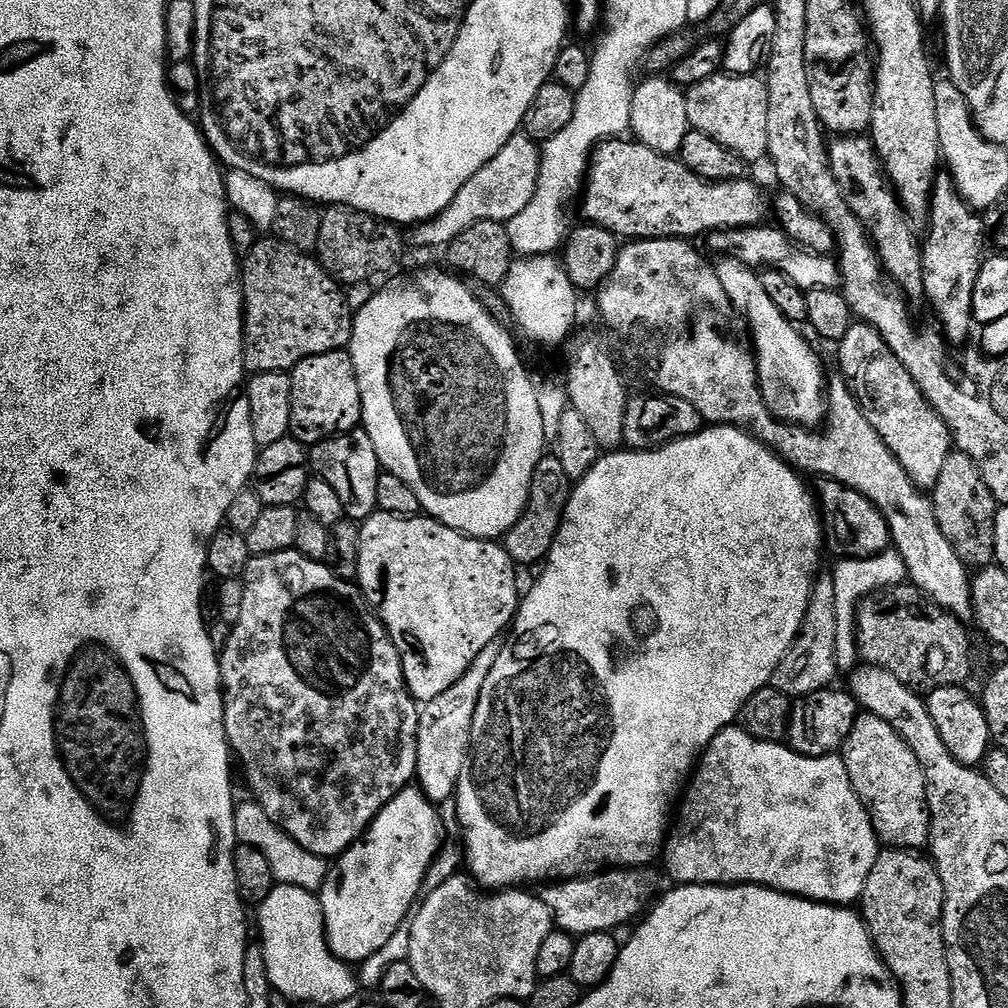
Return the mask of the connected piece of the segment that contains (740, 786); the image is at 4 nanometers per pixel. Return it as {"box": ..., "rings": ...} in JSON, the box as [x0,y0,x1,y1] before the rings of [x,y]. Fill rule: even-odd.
{"box":[662,726,882,906],"rings":[[[729,726],[723,728],[708,743],[704,755],[698,761],[698,767],[679,801],[674,823],[666,837],[662,861],[664,860],[665,866],[668,867],[669,874],[676,879],[673,881],[677,885],[722,884],[739,886],[741,884],[754,884],[762,888],[772,888],[775,892],[784,892],[787,896],[801,896],[803,900],[814,900],[817,904],[852,906],[859,901],[860,896],[864,893],[866,882],[874,870],[874,862],[880,857],[881,851],[882,845],[876,839],[876,831],[868,817],[868,809],[858,798],[858,794],[850,782],[848,768],[839,755],[803,756],[794,751],[787,743],[775,740],[759,740],[751,736],[745,728]]]}

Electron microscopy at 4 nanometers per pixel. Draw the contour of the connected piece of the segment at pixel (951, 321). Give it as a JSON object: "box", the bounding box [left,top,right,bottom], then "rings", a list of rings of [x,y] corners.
{"box":[922,175,986,341],"rings":[[[937,175],[936,185],[932,188],[930,215],[926,221],[928,241],[925,239],[922,244],[924,295],[927,303],[932,303],[933,310],[940,315],[939,327],[949,341],[964,340],[974,329],[974,285],[986,259],[984,220],[980,216],[983,215],[961,198],[951,176]]]}

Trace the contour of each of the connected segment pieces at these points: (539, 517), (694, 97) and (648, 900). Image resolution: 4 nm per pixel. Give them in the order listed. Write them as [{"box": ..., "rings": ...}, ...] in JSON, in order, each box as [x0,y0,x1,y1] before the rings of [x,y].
[{"box":[502,454,574,566],"rings":[[[546,454],[541,458],[534,470],[528,504],[524,507],[520,520],[502,540],[513,564],[523,566],[523,564],[538,563],[537,565],[539,565],[541,562],[547,561],[548,552],[556,541],[560,523],[564,521],[564,511],[568,500],[572,497],[573,487],[574,481],[566,474],[559,455]]]},{"box":[686,74,768,162],"rings":[[[717,74],[698,82],[687,89],[686,114],[690,114],[691,131],[710,134],[745,162],[768,156],[768,86],[759,75]]]},{"box":[542,866,657,938],"rings":[[[644,866],[609,868],[590,876],[577,876],[575,880],[552,882],[542,892],[542,899],[552,911],[555,927],[559,931],[568,932],[577,938],[599,932],[615,933],[616,928],[623,924],[631,925],[637,918],[643,917],[653,903],[657,895],[656,884],[648,871]]]}]

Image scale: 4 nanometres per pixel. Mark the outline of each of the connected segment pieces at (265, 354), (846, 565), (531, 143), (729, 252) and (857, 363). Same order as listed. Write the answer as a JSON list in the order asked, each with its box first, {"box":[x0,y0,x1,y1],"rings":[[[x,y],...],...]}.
[{"box":[242,238,354,373],"rings":[[[260,238],[260,241],[248,252],[248,257],[242,260],[242,287],[244,290],[244,368],[249,373],[257,372],[287,372],[291,373],[298,362],[302,362],[311,356],[326,354],[327,352],[338,352],[347,349],[352,342],[352,322],[354,319],[354,310],[348,304],[348,298],[345,289],[330,275],[315,255],[307,251],[295,248],[293,244],[287,244],[279,238]]]},{"box":[830,550,908,670],"rings":[[[889,550],[877,556],[867,556],[857,560],[840,558],[835,561],[836,569],[830,572],[834,582],[834,602],[838,606],[838,646],[836,647],[836,667],[840,670],[851,670],[858,664],[858,645],[856,643],[856,617],[861,604],[869,596],[894,588],[908,580],[906,562],[895,550]]]},{"box":[407,134,540,250],"rings":[[[523,134],[512,136],[510,142],[506,142],[506,146],[502,146],[502,150],[498,150],[498,154],[494,154],[494,158],[490,162],[486,162],[486,166],[482,166],[482,170],[478,170],[478,174],[474,174],[474,178],[470,178],[470,182],[466,182],[466,186],[462,186],[462,190],[458,190],[458,194],[454,194],[454,202],[450,202],[450,206],[446,206],[446,210],[442,210],[442,214],[438,214],[433,220],[423,220],[420,224],[413,224],[407,229],[407,243],[411,247],[413,244],[416,248],[441,248],[444,250],[475,223],[493,220],[507,225],[508,221],[513,220],[516,215],[522,214],[522,210],[526,210],[526,206],[530,206],[530,198],[534,198],[534,190],[538,186],[539,169],[540,148],[537,141],[531,140],[529,136]]]},{"box":[707,227,841,290],"rings":[[[768,227],[725,228],[711,233],[707,240],[714,251],[724,252],[720,254],[727,259],[742,262],[747,268],[760,270],[763,264],[769,264],[770,267],[785,272],[801,290],[809,288],[839,289],[841,287],[840,265],[831,255],[817,254],[815,251],[813,251],[814,253],[803,252],[798,245],[788,241],[789,233],[787,231],[781,230],[779,227],[776,227],[777,229]]]},{"box":[838,322,954,490],"rings":[[[863,322],[853,323],[852,328],[838,342],[840,348],[840,372],[852,390],[860,409],[866,414],[870,426],[878,430],[878,438],[898,458],[902,470],[921,490],[936,487],[946,458],[954,451],[952,431],[936,413],[934,406],[924,396],[920,388],[910,378],[910,370],[898,362],[898,358],[886,346],[880,332]]]}]

